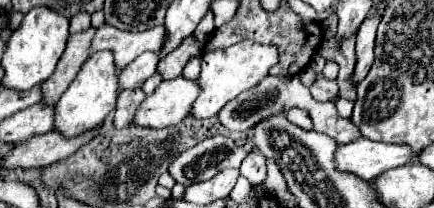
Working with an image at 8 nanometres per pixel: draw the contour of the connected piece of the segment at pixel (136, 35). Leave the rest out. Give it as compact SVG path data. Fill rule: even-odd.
M102 24L92 40L92 52L112 50L116 66L122 70L146 50L160 54L162 40L166 40L166 26L156 26L144 32L122 32L110 24Z

